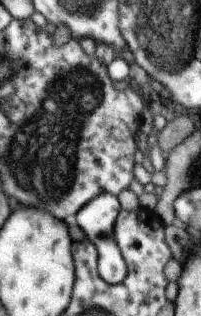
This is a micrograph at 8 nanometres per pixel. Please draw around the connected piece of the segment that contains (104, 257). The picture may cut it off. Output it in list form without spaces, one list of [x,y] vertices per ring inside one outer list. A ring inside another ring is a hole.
[[[102,193],[88,201],[75,215],[75,223],[84,231],[98,251],[98,272],[108,284],[118,284],[127,277],[127,266],[114,236],[114,225],[121,206],[117,196]]]

